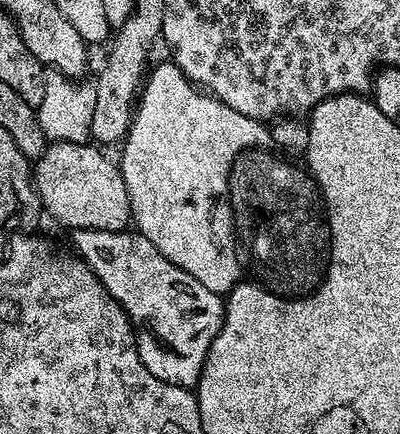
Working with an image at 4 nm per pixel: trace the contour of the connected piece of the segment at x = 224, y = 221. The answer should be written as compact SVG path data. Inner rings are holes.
M173 61L165 62L160 64L154 72L151 70L145 76L144 86L140 91L140 100L136 105L134 121L131 123L130 131L126 134L125 140L120 147L120 150L122 150L120 166L124 177L124 185L128 189L128 197L130 198L132 223L144 237L148 237L148 241L152 241L152 245L158 252L164 257L168 257L168 261L172 261L172 265L184 269L184 273L188 273L196 281L200 281L200 285L204 285L204 289L225 296L240 282L238 248L234 237L234 217L230 213L230 190L228 189L231 160L236 157L236 153L240 153L240 149L244 145L269 148L272 143L271 128L261 119L244 117L244 113L236 113L236 109L228 109L228 105L224 105L219 99L215 99L213 95L195 87L194 83Z

